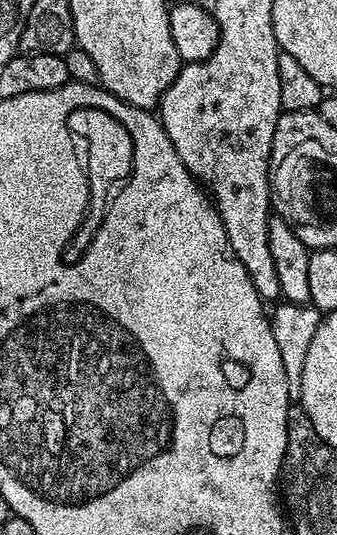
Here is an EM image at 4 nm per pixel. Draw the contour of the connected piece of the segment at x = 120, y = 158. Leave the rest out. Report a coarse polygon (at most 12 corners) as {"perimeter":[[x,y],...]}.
{"perimeter":[[95,108],[69,114],[89,173],[81,227],[64,261],[81,259],[115,188],[133,170],[131,136]]}

